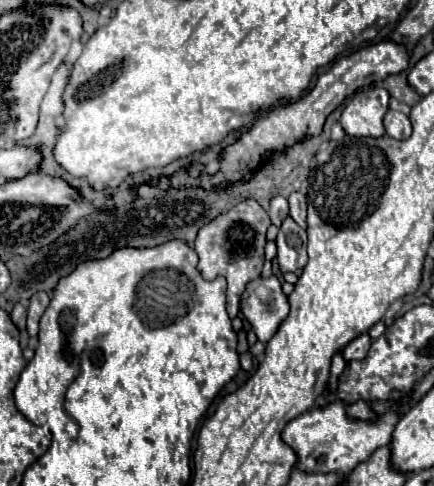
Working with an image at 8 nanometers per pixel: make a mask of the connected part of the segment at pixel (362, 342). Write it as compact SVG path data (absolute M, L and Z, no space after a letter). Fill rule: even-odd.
M362 332L356 340L352 340L344 348L344 360L362 360L368 354L368 348L372 344L372 338L368 332Z

